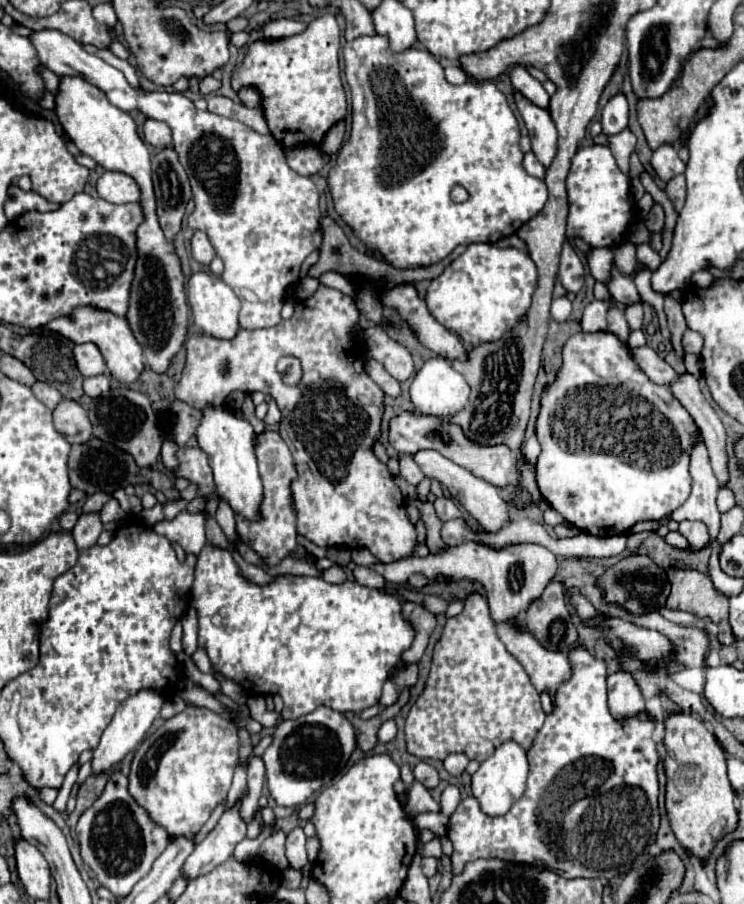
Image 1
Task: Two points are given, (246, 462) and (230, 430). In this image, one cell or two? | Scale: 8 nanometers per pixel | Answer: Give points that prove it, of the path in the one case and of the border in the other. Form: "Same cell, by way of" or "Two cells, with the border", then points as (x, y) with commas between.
Same cell, by way of (240, 446)

